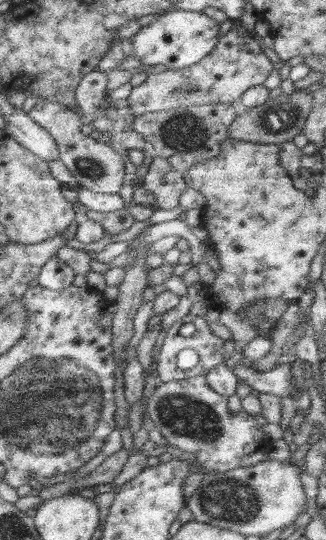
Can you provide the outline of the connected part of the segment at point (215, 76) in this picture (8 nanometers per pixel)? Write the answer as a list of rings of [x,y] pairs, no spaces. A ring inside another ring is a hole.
[[[240,25],[239,28],[233,27],[221,39],[218,40],[216,49],[209,57],[201,59],[199,63],[191,67],[183,67],[179,70],[166,69],[162,73],[153,73],[141,83],[138,87],[134,87],[127,101],[119,103],[121,113],[124,110],[131,110],[134,119],[141,117],[143,113],[149,111],[169,111],[169,109],[181,109],[185,107],[205,106],[233,103],[236,99],[241,99],[242,96],[251,88],[257,85],[262,85],[267,81],[267,77],[271,75],[271,59],[267,59],[264,55],[265,51],[260,51],[255,46],[255,40],[249,34],[249,31]]]

